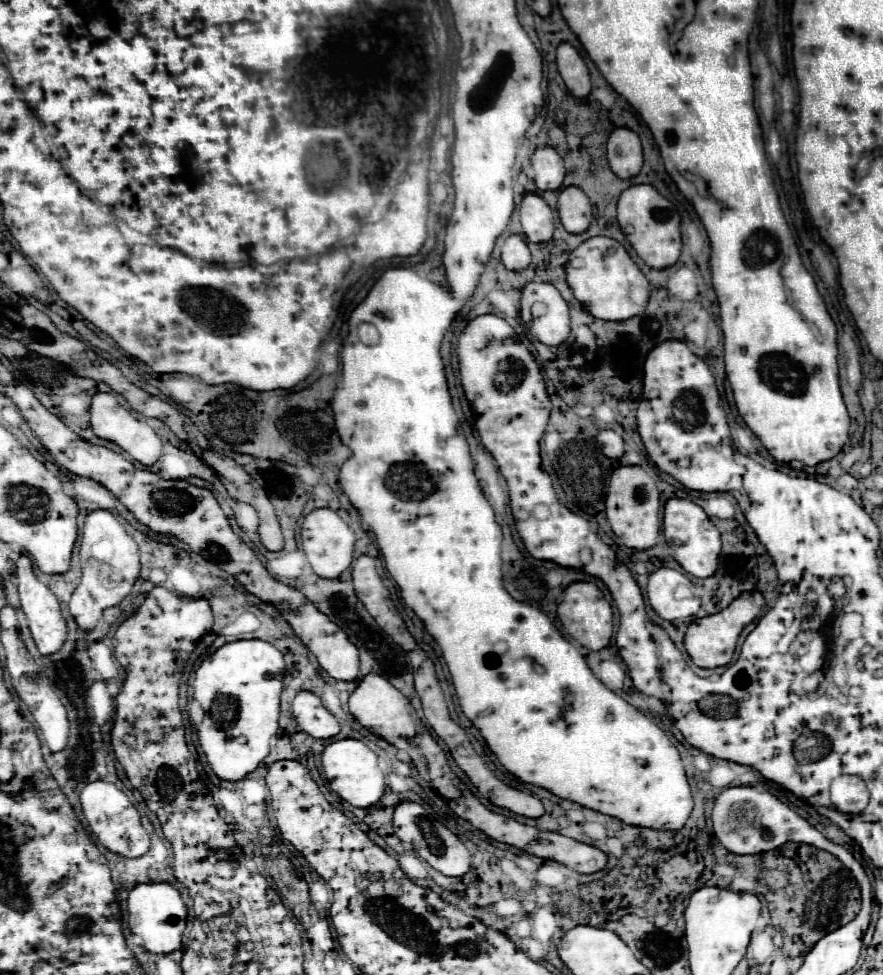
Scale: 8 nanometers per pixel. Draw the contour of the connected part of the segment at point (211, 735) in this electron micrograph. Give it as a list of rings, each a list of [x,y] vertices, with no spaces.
[[[235,640],[225,646],[221,646],[215,654],[205,658],[201,666],[195,672],[193,680],[193,696],[203,706],[205,718],[199,726],[199,742],[201,748],[209,760],[211,770],[221,780],[243,780],[247,774],[251,774],[259,762],[269,754],[271,738],[279,730],[279,694],[281,694],[281,682],[285,674],[285,662],[283,654],[265,640]]]

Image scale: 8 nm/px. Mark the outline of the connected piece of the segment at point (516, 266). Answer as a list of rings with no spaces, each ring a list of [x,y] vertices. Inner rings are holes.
[[[517,234],[509,236],[501,248],[501,260],[505,264],[507,270],[523,270],[529,266],[531,262],[531,254],[529,248],[525,244],[525,240]]]

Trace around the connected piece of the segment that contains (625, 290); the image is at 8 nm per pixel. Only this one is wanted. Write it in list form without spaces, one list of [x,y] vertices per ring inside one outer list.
[[[595,236],[585,240],[579,248],[575,248],[565,264],[567,284],[575,296],[583,304],[583,308],[599,318],[599,320],[627,320],[645,310],[651,286],[625,248],[605,236]]]

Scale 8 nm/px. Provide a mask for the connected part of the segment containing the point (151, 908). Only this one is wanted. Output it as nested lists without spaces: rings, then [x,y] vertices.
[[[137,884],[129,892],[129,928],[143,938],[143,948],[149,954],[169,954],[181,950],[187,908],[179,892],[171,884]]]

